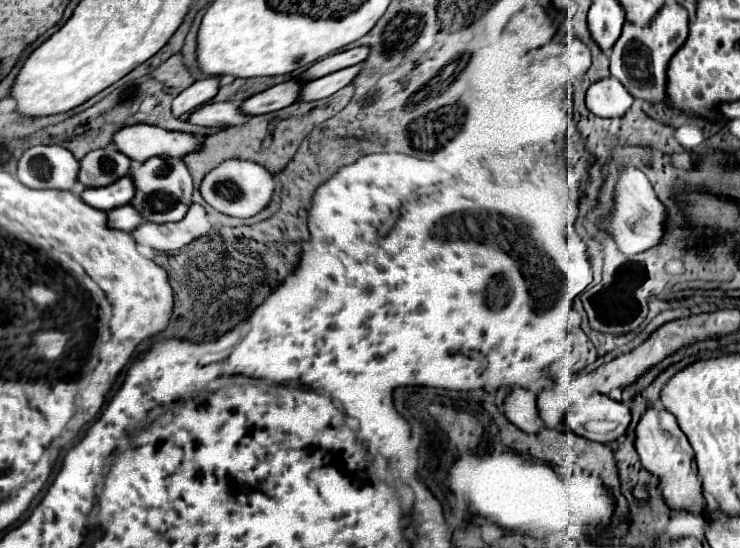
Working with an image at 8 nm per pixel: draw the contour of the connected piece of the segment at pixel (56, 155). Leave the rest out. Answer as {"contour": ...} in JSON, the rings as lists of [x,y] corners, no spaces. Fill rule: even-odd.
{"contour":[[[36,145],[22,153],[16,177],[32,189],[74,189],[78,161],[60,145]]]}

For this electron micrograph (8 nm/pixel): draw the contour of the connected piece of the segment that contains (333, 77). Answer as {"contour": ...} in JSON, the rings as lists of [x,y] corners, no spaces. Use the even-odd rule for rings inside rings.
{"contour":[[[364,63],[354,65],[354,67],[346,67],[346,69],[340,69],[340,71],[334,71],[334,73],[326,75],[326,77],[320,77],[320,79],[314,79],[314,81],[306,83],[302,87],[300,101],[316,101],[316,99],[324,99],[324,97],[334,95],[336,91],[340,91],[342,87],[352,83],[354,77],[362,69],[364,69]]]}

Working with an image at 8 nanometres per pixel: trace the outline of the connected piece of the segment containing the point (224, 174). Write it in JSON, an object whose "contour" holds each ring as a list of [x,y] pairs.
{"contour":[[[228,159],[204,177],[200,185],[200,193],[206,199],[206,203],[210,203],[216,211],[224,215],[254,217],[256,213],[266,209],[266,205],[272,199],[274,187],[276,187],[276,177],[266,167],[246,159]]]}

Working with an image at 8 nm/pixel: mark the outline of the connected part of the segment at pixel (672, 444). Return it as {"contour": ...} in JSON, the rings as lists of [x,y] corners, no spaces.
{"contour":[[[664,407],[646,409],[636,425],[634,447],[644,469],[648,469],[660,479],[660,491],[672,509],[686,509],[694,515],[704,515],[706,499],[702,493],[702,483],[696,477],[698,471],[696,471],[694,451],[682,429],[678,427],[676,417],[672,417]]]}

